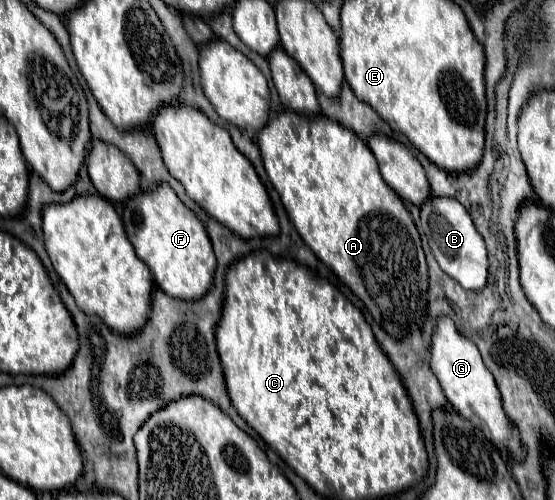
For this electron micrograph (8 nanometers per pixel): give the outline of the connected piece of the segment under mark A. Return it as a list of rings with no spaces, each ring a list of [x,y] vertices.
[[[284,111],[270,119],[260,131],[258,147],[262,151],[266,173],[274,189],[280,193],[292,225],[316,257],[352,289],[388,335],[402,339],[420,329],[428,311],[428,267],[420,235],[402,199],[384,183],[368,145],[354,131],[340,127],[340,123],[330,121],[328,117],[316,115],[300,119],[292,111]]]

